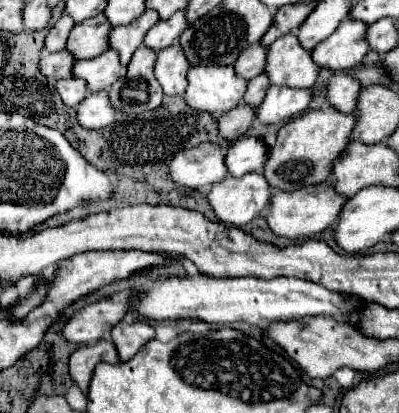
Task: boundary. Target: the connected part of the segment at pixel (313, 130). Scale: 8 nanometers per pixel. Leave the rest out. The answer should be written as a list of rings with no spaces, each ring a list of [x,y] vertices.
[[[319,109],[319,111],[309,111],[301,117],[295,117],[287,121],[279,133],[277,133],[277,143],[273,149],[269,149],[267,163],[265,163],[265,179],[269,187],[281,189],[281,191],[297,191],[307,185],[319,185],[329,179],[329,163],[341,155],[341,151],[349,143],[349,131],[353,129],[355,117],[353,115],[343,115],[339,111],[329,109]]]

